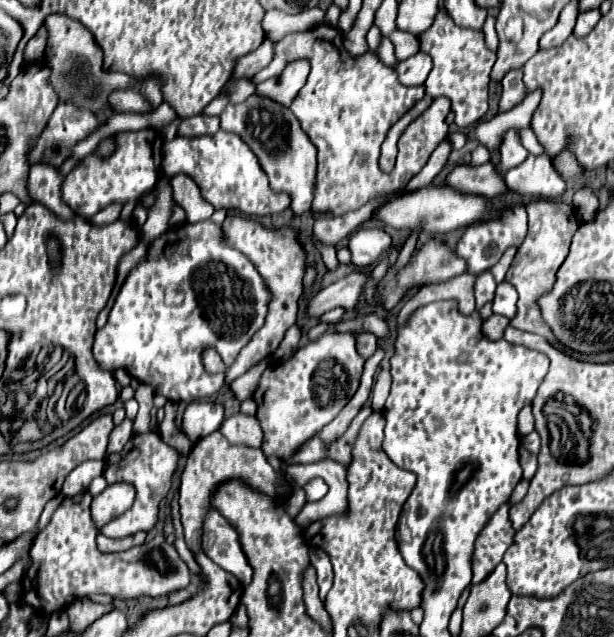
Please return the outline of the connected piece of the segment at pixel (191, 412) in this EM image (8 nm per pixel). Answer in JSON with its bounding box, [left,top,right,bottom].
[182,402,224,442]

